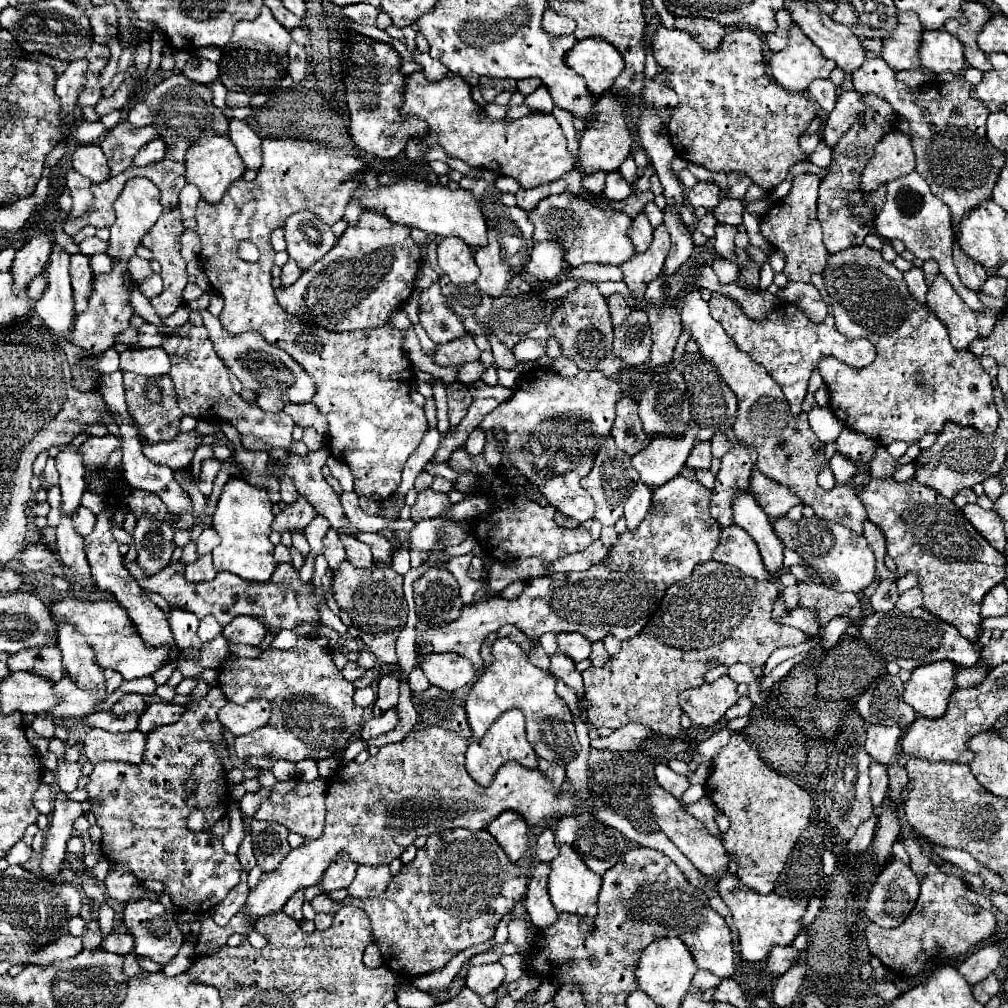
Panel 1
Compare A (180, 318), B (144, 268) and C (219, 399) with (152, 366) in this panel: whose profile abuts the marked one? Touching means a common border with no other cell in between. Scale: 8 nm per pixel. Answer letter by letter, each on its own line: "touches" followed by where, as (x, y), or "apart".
A: apart
B: apart
C: touches (169, 358)

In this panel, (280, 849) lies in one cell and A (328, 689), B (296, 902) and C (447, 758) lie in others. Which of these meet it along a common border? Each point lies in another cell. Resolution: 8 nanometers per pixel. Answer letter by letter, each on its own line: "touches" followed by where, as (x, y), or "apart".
A: apart
B: apart
C: touches (279, 863)

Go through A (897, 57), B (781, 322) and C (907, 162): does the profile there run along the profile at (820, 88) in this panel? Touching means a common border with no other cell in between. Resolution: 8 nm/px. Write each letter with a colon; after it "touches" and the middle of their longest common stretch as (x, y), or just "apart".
A: apart
B: apart
C: apart

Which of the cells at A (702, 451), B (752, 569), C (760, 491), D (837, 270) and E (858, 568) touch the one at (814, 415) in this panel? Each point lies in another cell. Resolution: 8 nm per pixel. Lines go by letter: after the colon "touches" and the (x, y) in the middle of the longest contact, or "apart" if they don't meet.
A: apart
B: apart
C: apart
D: touches (835, 416)
E: apart

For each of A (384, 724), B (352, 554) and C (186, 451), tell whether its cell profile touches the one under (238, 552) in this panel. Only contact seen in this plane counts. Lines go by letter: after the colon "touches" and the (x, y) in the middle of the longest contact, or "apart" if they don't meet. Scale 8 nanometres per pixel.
A: apart
B: apart
C: apart

